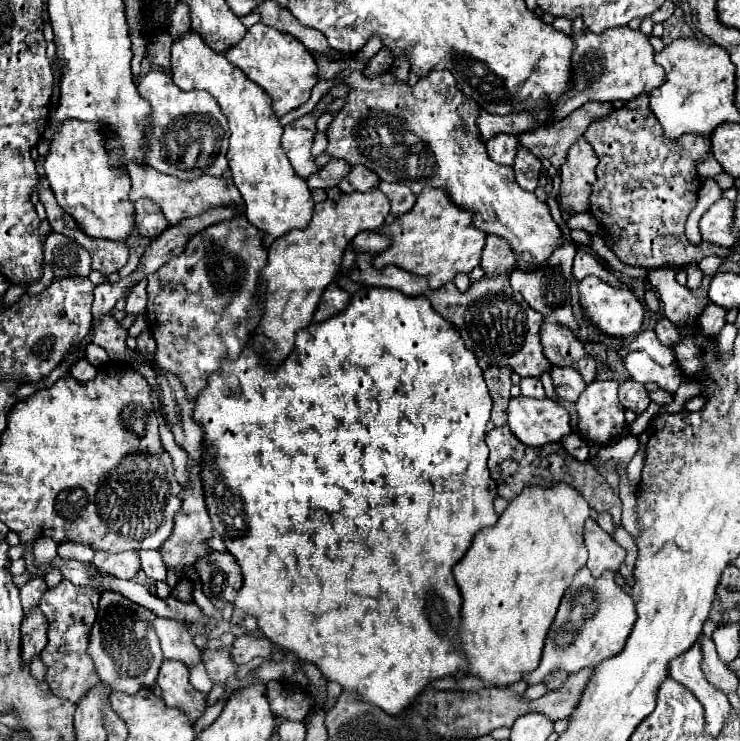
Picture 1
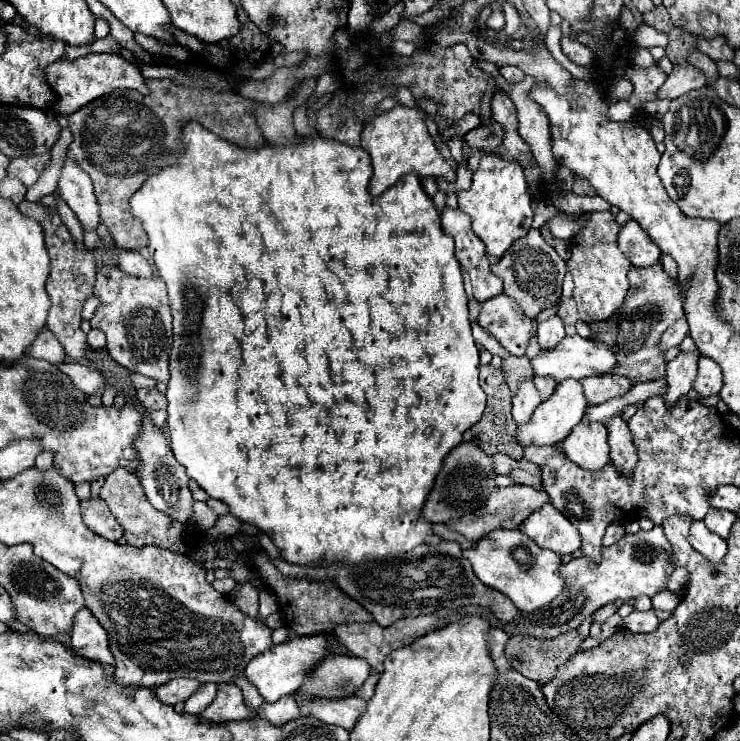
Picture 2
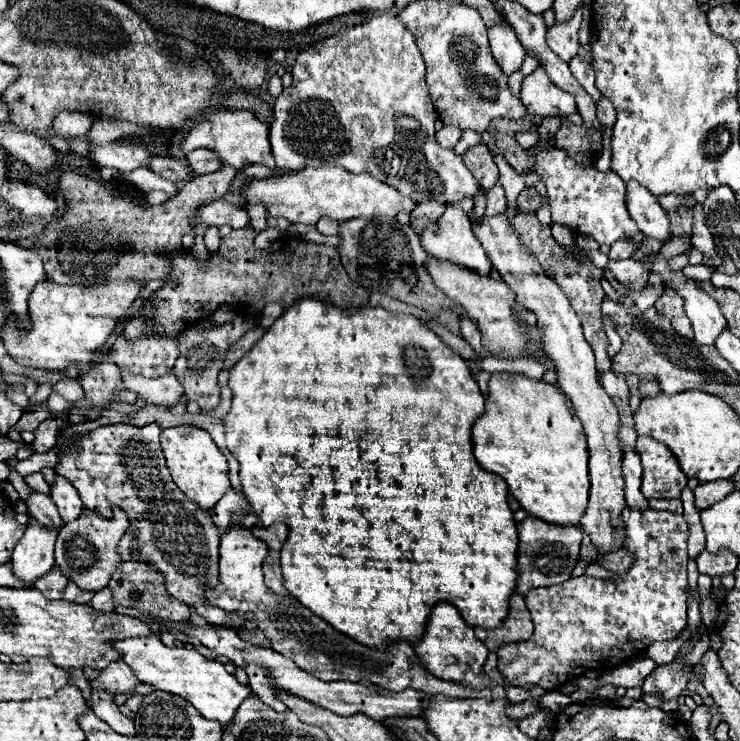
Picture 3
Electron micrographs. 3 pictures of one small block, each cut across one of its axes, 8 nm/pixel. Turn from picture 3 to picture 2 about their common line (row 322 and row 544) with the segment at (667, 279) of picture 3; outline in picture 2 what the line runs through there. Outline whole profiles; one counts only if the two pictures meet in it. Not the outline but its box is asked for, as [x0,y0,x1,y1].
[690,520,724,564]

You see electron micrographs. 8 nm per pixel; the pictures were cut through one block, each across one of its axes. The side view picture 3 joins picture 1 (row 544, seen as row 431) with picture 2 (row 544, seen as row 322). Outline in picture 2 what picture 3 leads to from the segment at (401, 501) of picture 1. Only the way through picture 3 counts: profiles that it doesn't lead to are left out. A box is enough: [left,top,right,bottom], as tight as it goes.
[130,122,486,566]

